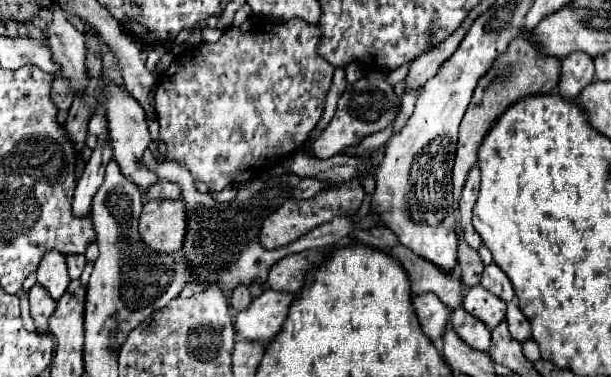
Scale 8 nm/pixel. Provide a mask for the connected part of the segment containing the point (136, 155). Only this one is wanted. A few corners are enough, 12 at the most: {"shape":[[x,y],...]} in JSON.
{"shape":[[105,87],[115,163],[147,193],[151,145],[143,107],[123,87]]}

